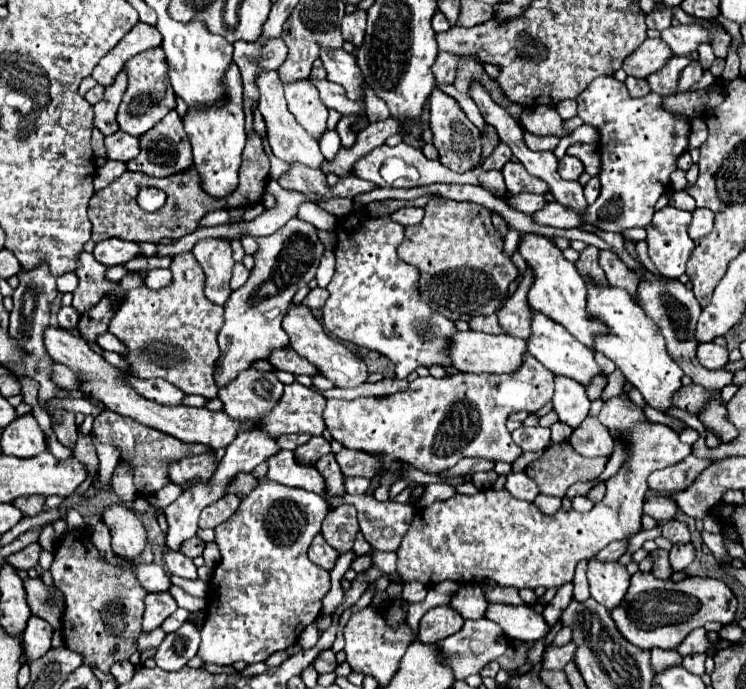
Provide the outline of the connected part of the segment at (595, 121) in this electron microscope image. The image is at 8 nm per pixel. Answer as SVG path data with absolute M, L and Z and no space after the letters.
M598 77L594 79L580 95L578 95L578 117L586 123L592 125L598 133L600 133L600 173L598 179L602 183L600 195L596 199L594 205L588 205L586 213L578 213L573 209L565 208L556 201L548 201L542 209L538 209L532 215L532 221L538 225L550 225L550 227L570 229L576 228L580 223L590 223L598 229L606 229L606 231L624 231L628 227L646 227L652 221L654 215L654 205L656 201L668 191L670 187L670 173L674 173L678 169L676 161L682 153L688 151L690 147L690 133L692 133L692 125L690 119L686 117L678 117L676 113L664 109L662 101L664 97L650 91L646 97L630 97L626 85L622 81L618 81L616 77Z

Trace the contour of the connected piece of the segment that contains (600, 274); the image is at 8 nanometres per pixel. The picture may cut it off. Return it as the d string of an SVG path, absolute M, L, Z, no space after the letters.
M586 247L582 253L580 253L580 261L578 261L578 271L580 275L592 275L594 281L598 283L606 283L606 277L604 277L604 271L602 267L598 265L598 249L596 247Z

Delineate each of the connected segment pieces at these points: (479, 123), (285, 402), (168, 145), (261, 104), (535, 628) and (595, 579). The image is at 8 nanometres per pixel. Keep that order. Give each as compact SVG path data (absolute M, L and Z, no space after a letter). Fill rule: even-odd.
M437 84L436 89L430 95L430 129L432 129L432 135L434 135L434 147L440 153L442 165L450 167L456 173L470 171L478 163L478 157L480 157L482 145L480 145L478 130L482 134L485 125L486 123L477 105L468 95L458 93L453 84Z
M292 383L284 387L282 401L262 417L262 425L272 437L282 433L304 433L310 437L322 435L326 429L324 413L326 399L316 389Z
M172 109L162 121L158 121L150 131L140 135L140 155L126 163L130 171L142 171L154 177L168 177L178 171L186 171L192 165L192 145L184 131L182 119L176 109Z
M258 71L256 77L256 85L260 91L260 99L258 99L258 109L266 119L266 127L268 127L268 143L272 147L272 153L288 163L302 163L306 167L312 169L322 169L322 163L326 161L318 141L314 141L294 119L294 115L288 111L286 107L286 99L284 99L284 89L282 89L282 81L278 77L278 71Z
M488 603L486 617L496 621L510 639L524 643L534 643L550 631L544 617L528 605L514 607L504 603Z
M590 559L588 583L590 595L608 611L612 611L624 601L628 593L630 575L620 563L600 563L596 559Z

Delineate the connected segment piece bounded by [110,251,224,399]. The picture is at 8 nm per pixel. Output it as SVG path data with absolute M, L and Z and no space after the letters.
M192 251L180 253L172 257L172 273L174 281L170 287L164 287L160 291L152 291L148 287L144 289L134 289L130 297L122 303L122 309L114 315L114 321L110 323L110 333L114 333L120 341L126 343L130 349L124 359L132 365L130 373L136 377L162 377L176 385L178 389L186 391L188 395L204 395L206 399L214 399L218 395L218 385L214 381L214 365L220 355L218 349L218 331L224 325L224 309L212 301L206 299L204 295L204 285L202 285L202 267L192 255Z

